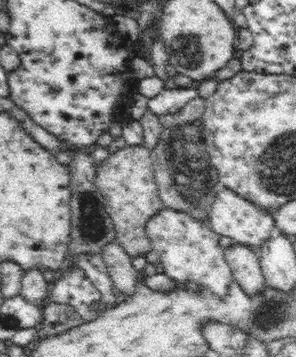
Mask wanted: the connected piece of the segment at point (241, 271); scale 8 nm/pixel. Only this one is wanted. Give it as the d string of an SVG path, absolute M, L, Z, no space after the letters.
M233 245L225 249L227 264L231 267L232 277L239 283L247 296L257 296L265 290L265 277L259 258L252 248Z

